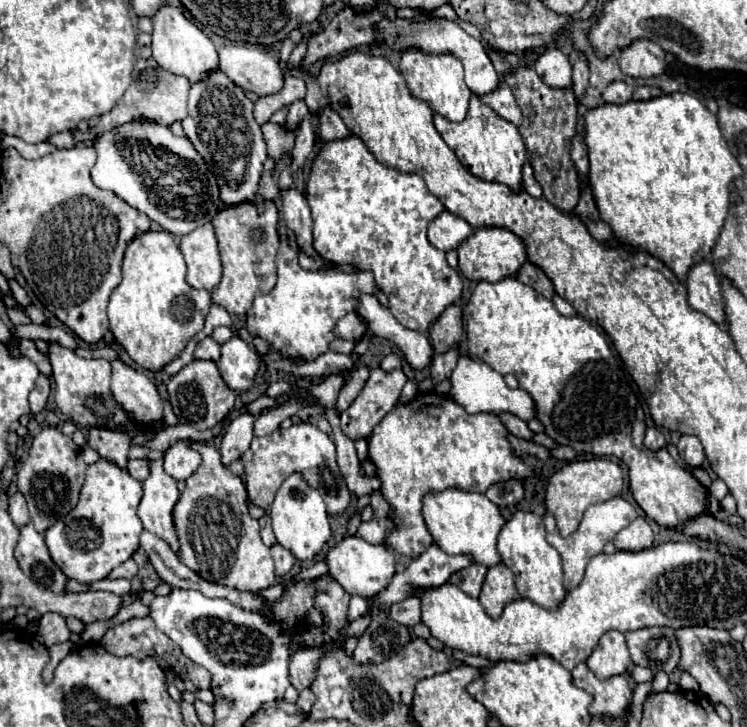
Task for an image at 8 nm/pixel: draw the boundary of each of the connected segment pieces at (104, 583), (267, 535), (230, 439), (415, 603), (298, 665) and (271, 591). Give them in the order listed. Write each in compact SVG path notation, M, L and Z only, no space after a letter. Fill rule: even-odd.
M105 578L105 580L93 582L91 588L93 588L93 590L107 590L107 592L113 592L113 594L121 596L121 594L127 594L127 592L129 592L129 580L125 580L125 578L119 578L119 580L109 580L109 578Z
M265 514L259 520L259 524L261 524L261 540L263 540L263 544L267 548L271 548L275 544L275 536L273 536L273 530L271 530L271 518L269 518L269 514Z
M241 412L237 418L231 420L219 446L223 466L229 466L233 460L241 458L241 454L249 448L253 438L253 422L255 416L249 412Z
M411 596L403 602L391 604L391 618L399 624L413 628L415 624L421 622L421 600L417 596Z
M331 646L329 648L297 650L289 656L289 680L299 692L309 688L311 682L315 680L315 666L325 650L331 650Z
M281 584L270 586L265 590L258 591L257 594L263 596L268 602L273 603L281 598L286 588Z

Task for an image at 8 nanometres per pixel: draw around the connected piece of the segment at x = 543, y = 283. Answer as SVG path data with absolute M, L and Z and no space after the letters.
M531 262L523 264L523 268L521 268L519 274L517 274L517 280L523 282L523 284L527 284L527 286L531 286L531 288L535 288L539 294L547 296L547 300L551 300L553 294L555 294L553 284L551 284L551 280L545 276L545 272L543 272L541 268L537 268L535 264L531 264Z

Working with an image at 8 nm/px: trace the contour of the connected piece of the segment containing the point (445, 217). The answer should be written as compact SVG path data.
M447 210L439 214L429 226L429 242L443 252L455 250L471 234L473 234L473 228L461 216L455 216Z

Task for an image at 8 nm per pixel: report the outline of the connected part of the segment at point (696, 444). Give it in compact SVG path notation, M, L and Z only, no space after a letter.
M681 436L679 444L677 444L677 452L691 468L701 466L705 460L705 450L697 436Z

